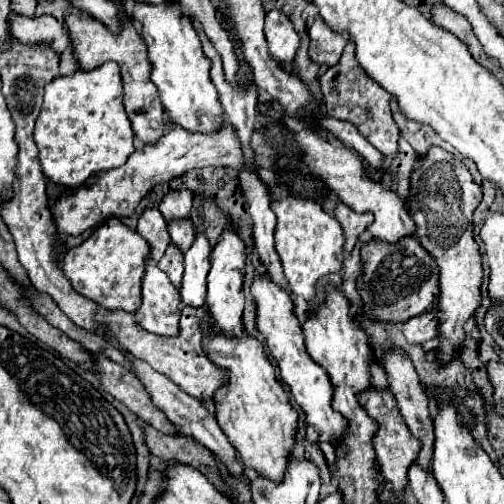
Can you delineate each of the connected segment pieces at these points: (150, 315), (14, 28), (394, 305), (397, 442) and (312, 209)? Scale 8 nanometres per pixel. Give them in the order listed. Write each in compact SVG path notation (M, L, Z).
M151 258L145 260L143 302L133 314L135 322L147 332L159 336L175 336L179 330L179 292L169 276L155 266Z
M11 14L11 34L15 34L15 38L27 46L49 44L57 54L63 54L73 44L65 20L63 18L59 20L51 14L35 18L23 18Z
M407 236L387 244L373 238L361 246L361 262L363 272L357 278L357 292L363 300L363 314L373 322L405 322L403 334L411 344L423 344L435 338L433 310L439 294L439 270L427 250L419 246L419 240Z
M369 388L367 392L359 394L359 402L361 406L365 408L365 412L377 422L379 430L375 434L375 440L373 440L373 446L375 446L375 454L377 454L377 466L379 466L379 472L383 474L383 478L387 482L391 482L393 486L393 492L397 496L403 496L405 492L405 486L407 486L407 470L411 466L411 462L415 464L417 456L419 456L419 450L421 450L421 442L411 434L409 426L405 424L399 408L397 408L397 402L393 398L393 394L389 390L383 390L383 392L375 392L373 388Z
M289 196L279 202L273 202L271 208L277 216L275 248L281 258L285 278L289 282L289 290L291 294L303 296L305 300L315 300L317 282L327 274L339 272L343 266L345 238L341 226L315 200L301 200Z

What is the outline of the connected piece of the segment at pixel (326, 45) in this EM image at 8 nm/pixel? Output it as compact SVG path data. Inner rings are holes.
M315 18L313 26L309 28L309 58L315 64L327 64L333 66L339 62L343 46L349 42L347 34L335 34L325 22L323 18Z

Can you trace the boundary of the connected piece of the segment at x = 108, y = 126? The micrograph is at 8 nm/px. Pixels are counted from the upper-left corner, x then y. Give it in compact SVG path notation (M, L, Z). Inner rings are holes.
M107 62L95 70L75 70L69 76L57 76L45 86L43 106L39 118L35 122L35 144L39 148L39 158L43 166L43 174L59 186L79 188L83 182L101 172L119 168L133 154L133 130L131 122L123 108L123 80L117 62Z

